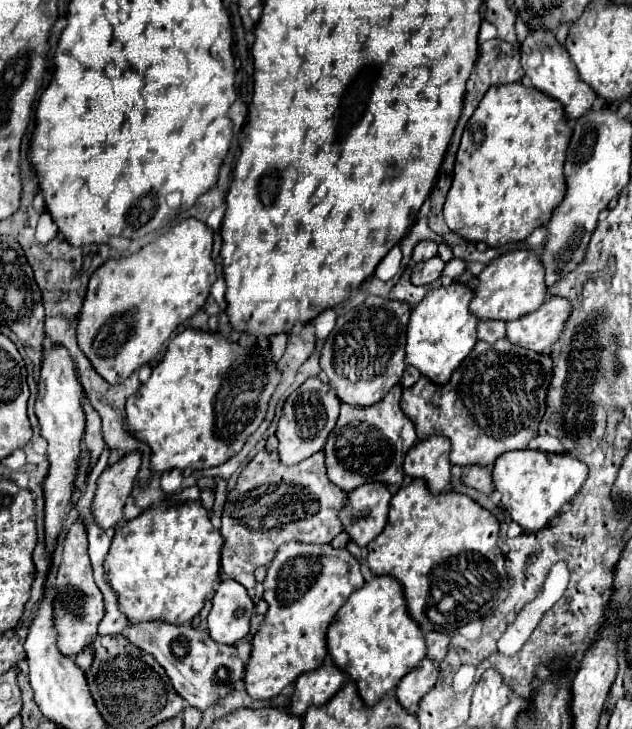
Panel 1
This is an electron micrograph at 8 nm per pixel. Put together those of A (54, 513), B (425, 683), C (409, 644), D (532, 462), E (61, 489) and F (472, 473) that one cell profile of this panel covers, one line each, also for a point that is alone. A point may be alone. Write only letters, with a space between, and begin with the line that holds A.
A E
B
C
D
F

